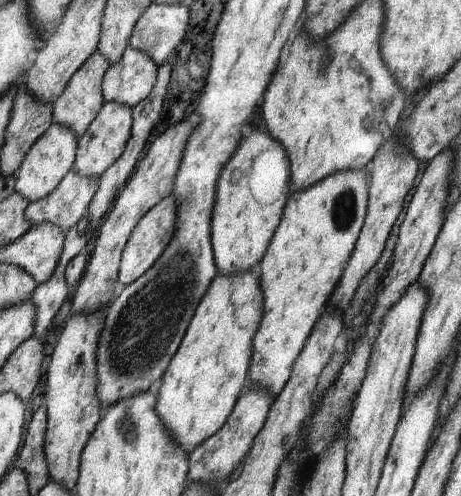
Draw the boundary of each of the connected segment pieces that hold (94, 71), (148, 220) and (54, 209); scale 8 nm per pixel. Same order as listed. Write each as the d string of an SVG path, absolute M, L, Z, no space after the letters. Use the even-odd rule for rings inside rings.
M96 51L80 68L72 75L68 81L64 92L53 102L53 120L54 123L66 125L72 129L77 136L77 140L81 134L90 126L92 119L96 118L100 112L101 106L105 103L101 84L103 76L111 64L104 58L100 51Z
M173 195L153 206L137 223L121 254L117 280L124 286L132 284L141 274L144 274L156 259L163 253L170 242L176 220L175 200Z
M72 168L50 194L26 207L25 217L33 225L51 222L66 232L87 214L98 187L98 175L83 177Z

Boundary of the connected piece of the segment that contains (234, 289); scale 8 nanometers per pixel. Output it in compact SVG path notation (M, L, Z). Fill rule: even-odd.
M251 271L238 275L225 275L219 272L202 297L178 350L161 378L161 387L156 392L155 411L171 439L185 453L190 454L224 426L236 406L236 401L248 386L247 370L251 359L253 334L238 334L240 328L232 326L232 312L248 302L256 306L263 304L263 294L258 284L259 279L254 279Z

